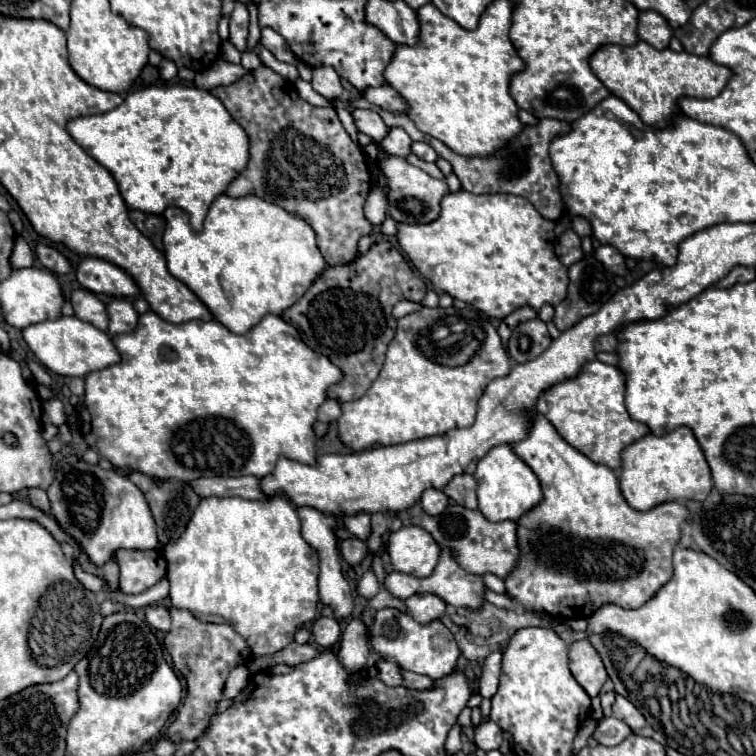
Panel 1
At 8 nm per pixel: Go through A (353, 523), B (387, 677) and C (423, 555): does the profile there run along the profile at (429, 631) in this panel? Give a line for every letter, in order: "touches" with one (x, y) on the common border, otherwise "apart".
A: apart
B: touches (392, 662)
C: apart

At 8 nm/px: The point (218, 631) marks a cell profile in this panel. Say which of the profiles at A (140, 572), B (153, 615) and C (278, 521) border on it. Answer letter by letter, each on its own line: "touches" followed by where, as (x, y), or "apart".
A: apart
B: touches (170, 620)
C: touches (216, 623)

